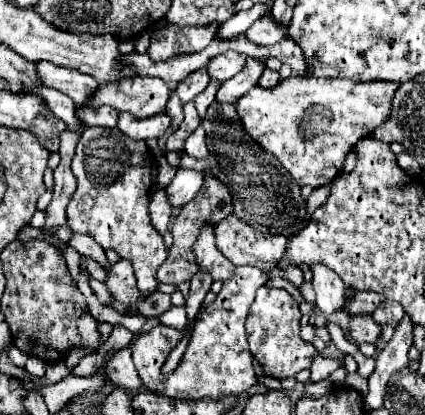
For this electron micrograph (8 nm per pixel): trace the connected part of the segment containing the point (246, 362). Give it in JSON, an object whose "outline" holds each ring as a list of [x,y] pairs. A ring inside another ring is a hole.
{"outline":[[[258,267],[236,269],[234,277],[226,281],[222,291],[218,293],[218,299],[212,305],[202,307],[196,329],[186,347],[186,353],[170,375],[162,375],[162,365],[168,353],[182,339],[182,333],[178,329],[164,327],[164,325],[158,325],[146,333],[138,333],[132,339],[130,347],[132,347],[134,365],[136,369],[140,369],[138,373],[146,389],[154,393],[162,393],[166,397],[176,397],[176,399],[204,399],[204,397],[220,399],[224,395],[240,395],[248,391],[256,383],[256,373],[252,367],[252,353],[246,343],[244,321],[246,321],[246,315],[254,301],[256,291],[266,281],[268,281],[268,273],[260,271]]]}

